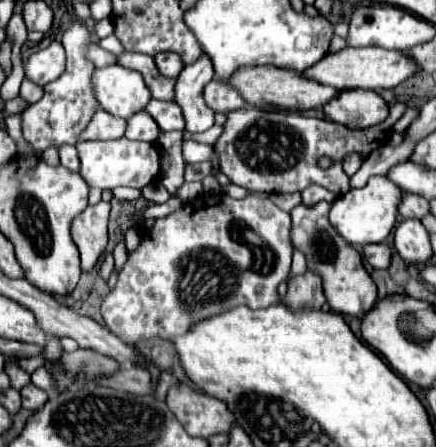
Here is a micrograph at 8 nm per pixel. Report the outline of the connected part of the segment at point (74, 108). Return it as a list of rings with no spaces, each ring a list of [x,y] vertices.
[[[74,21],[74,25],[62,33],[62,45],[66,49],[64,73],[56,81],[48,83],[44,87],[44,97],[22,113],[24,139],[40,153],[50,145],[56,145],[56,147],[60,147],[62,143],[74,145],[78,141],[80,131],[88,125],[94,111],[98,109],[98,103],[92,97],[94,93],[92,93],[92,85],[90,85],[94,65],[84,59],[84,51],[86,51],[88,43],[90,43],[90,33],[86,31],[86,27],[82,27],[80,23]]]

